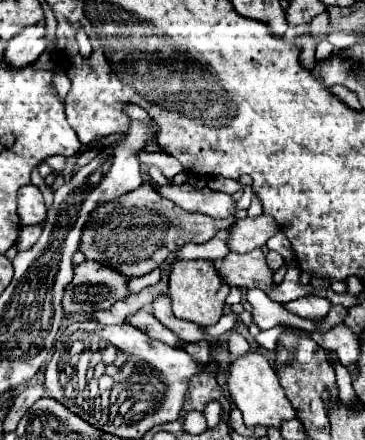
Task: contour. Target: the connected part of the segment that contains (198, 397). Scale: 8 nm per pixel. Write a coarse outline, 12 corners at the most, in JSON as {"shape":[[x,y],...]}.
{"shape":[[206,373],[192,377],[190,393],[182,413],[202,411],[212,399],[220,401],[223,412],[232,401]]}

